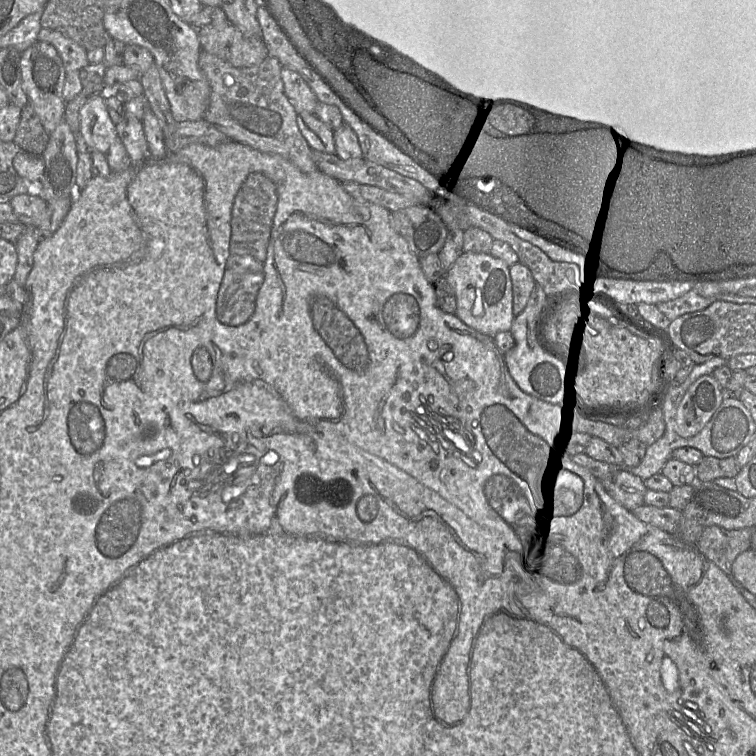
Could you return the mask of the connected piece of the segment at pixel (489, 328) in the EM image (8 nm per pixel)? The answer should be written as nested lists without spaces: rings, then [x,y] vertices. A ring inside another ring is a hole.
[[[463,252],[444,277],[454,291],[456,299],[455,315],[463,323],[492,338],[499,332],[510,331],[515,318],[513,314],[513,292],[509,267],[504,261],[493,257],[489,253]]]

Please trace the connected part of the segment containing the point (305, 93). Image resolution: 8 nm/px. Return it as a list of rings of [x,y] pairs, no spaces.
[[[282,66],[281,78],[284,92],[297,114],[307,112],[314,114],[319,102],[303,78],[295,71]]]

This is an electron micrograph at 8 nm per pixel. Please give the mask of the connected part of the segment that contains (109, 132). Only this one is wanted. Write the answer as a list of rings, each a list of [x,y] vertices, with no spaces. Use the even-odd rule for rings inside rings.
[[[98,95],[87,101],[80,109],[79,115],[81,148],[90,151],[97,150],[106,155],[118,134],[103,96]]]

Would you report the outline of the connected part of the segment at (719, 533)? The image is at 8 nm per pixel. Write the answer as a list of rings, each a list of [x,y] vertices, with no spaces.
[[[709,526],[702,532],[696,547],[730,576],[737,556],[751,548],[751,528],[725,530],[718,526]]]

